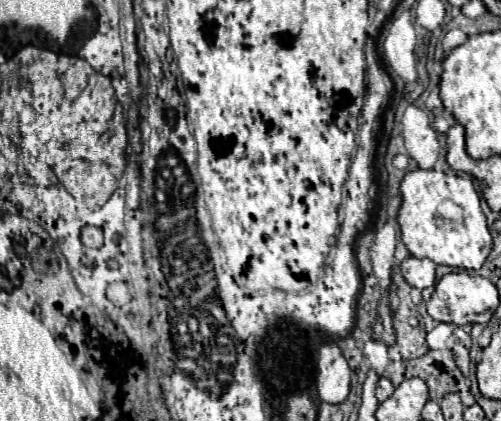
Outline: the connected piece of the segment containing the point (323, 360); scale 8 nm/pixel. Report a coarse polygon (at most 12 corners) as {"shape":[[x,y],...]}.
{"shape":[[336,343],[320,347],[316,387],[324,403],[348,397],[350,367]]}

